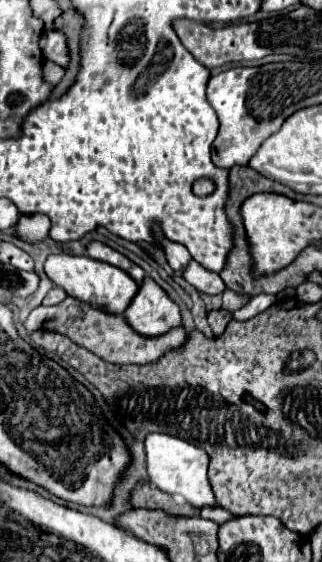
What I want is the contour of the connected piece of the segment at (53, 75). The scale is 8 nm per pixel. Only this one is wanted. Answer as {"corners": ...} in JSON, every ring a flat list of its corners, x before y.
{"corners":[[44,61,42,65,44,65,44,67,42,67,44,81,50,83,50,85,56,85,56,83,62,79,62,75,64,75,64,67,60,67,60,65,52,63,52,61]]}

